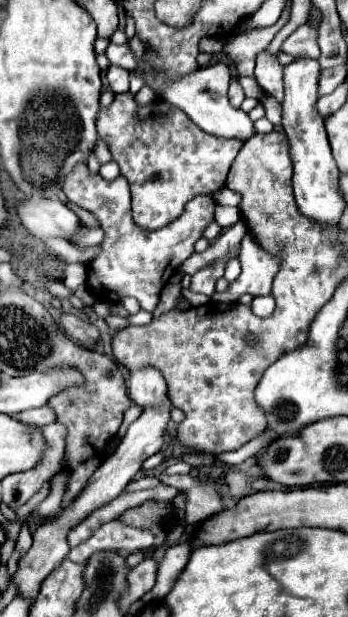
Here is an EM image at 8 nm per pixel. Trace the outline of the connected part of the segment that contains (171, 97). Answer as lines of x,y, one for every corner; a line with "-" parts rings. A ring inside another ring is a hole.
142,60
142,70
144,70
144,82
150,84
156,92
160,92
166,102
184,110
192,118
192,122
198,124
202,130
224,136
224,138
242,138
242,140
248,140
254,134
254,126
252,126
252,120
248,118
248,114
234,108
228,102
230,66
226,60
222,60
210,68
200,68
194,74
188,74
186,78
178,78
174,82
162,82
162,78
154,76
154,70
150,70
150,64
146,64
146,60

